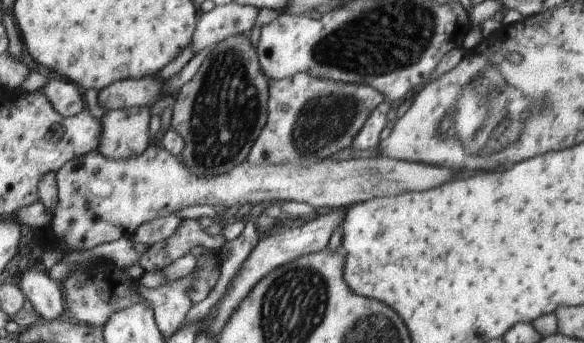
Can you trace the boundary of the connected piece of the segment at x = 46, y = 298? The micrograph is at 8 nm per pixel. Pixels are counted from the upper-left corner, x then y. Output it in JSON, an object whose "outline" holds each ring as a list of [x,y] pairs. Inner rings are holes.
{"outline":[[[35,266],[19,273],[17,287],[25,294],[27,304],[39,314],[39,319],[57,320],[64,313],[60,283]]]}

